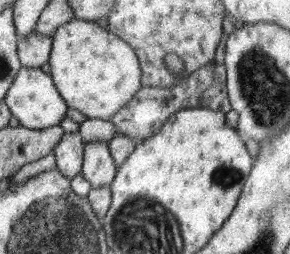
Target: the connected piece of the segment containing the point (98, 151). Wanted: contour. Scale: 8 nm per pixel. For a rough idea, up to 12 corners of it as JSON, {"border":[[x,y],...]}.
{"border":[[107,142],[84,145],[81,175],[110,187],[117,171]]}

